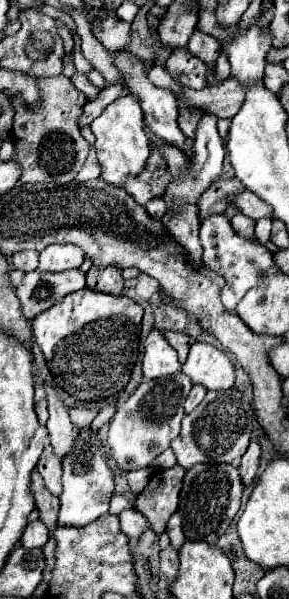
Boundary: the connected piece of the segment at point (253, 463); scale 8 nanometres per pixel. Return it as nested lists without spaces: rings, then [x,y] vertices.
[[[252,439],[250,447],[242,455],[242,463],[240,463],[240,479],[242,479],[244,487],[248,487],[254,481],[254,475],[258,471],[258,459],[260,459],[260,445],[256,439]]]

